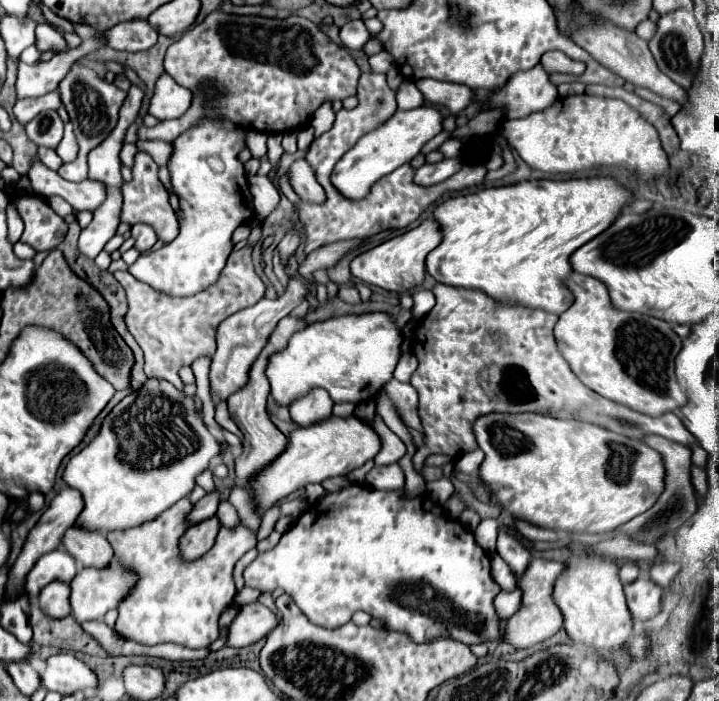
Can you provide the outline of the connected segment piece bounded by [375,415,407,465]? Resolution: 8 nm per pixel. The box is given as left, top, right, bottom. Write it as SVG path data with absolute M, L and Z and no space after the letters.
M379 415L375 417L375 427L383 433L383 449L375 457L375 465L397 463L405 455L405 451L407 451L405 445L403 445L403 441L393 431L389 431L389 427L385 427L385 423L381 421Z

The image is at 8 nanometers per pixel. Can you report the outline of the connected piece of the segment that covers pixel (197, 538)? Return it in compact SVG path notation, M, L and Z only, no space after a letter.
M217 517L205 519L201 523L195 523L189 527L189 531L185 533L185 537L181 539L181 553L185 559L197 559L201 555L205 555L211 545L215 543L215 537L221 529L221 523Z

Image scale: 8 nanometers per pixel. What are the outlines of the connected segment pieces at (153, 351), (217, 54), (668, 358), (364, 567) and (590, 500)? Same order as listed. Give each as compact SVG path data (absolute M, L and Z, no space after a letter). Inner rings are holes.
M245 245L243 249L233 251L217 283L189 297L171 297L161 291L155 291L147 283L137 281L127 271L113 273L113 277L127 291L129 311L127 311L125 323L129 327L129 333L135 337L135 341L145 353L145 375L147 377L161 377L173 383L177 389L183 389L183 381L177 375L179 367L191 365L199 355L213 355L217 325L225 317L255 305L263 297L265 285L253 271L251 249L253 249L251 245Z
M213 11L209 17L205 17L203 23L195 25L191 31L187 31L181 41L173 43L165 53L165 73L171 75L179 85L187 87L193 93L191 107L183 117L177 121L161 121L157 127L141 127L139 137L141 139L163 139L173 141L197 121L207 119L219 119L219 121L231 121L241 129L253 129L253 131L269 131L269 133L283 133L283 131L297 131L305 125L309 125L315 109L327 101L327 99L347 99L355 95L357 81L359 81L359 67L349 55L345 47L335 45L331 39L325 37L325 33L319 29L319 25L311 23L309 19L291 15L287 19L265 19L265 17L239 17L239 15L227 15L223 11ZM203 85L213 85L219 89L217 95L209 97L203 89Z
M573 273L569 289L575 301L559 315L555 337L561 355L581 383L611 401L651 417L683 407L685 393L681 393L681 385L673 377L673 359L681 351L681 337L671 325L649 315L615 309L607 287L595 277Z
M349 485L341 491L327 493L281 535L277 547L259 553L257 559L247 565L243 579L247 587L259 591L285 589L309 621L327 629L345 625L355 611L362 610L371 617L379 617L387 631L403 631L417 643L435 637L451 637L473 645L489 643L499 635L499 619L493 607L499 585L489 573L489 555L475 543L471 531L445 515L441 505L427 495L409 497L403 489L379 491L367 485Z
M489 413L475 421L473 431L479 447L485 451L479 477L497 493L497 501L503 509L537 527L571 533L609 533L651 509L665 489L665 467L655 449L641 439L623 437L599 425L575 419L555 419L543 413Z

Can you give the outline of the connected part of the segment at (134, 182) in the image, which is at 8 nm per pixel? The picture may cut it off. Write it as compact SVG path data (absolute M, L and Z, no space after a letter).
M139 151L137 157L135 157L135 165L133 165L133 179L123 185L121 219L123 221L131 221L129 225L147 223L147 225L151 225L155 229L157 237L163 243L171 243L179 233L179 221L175 217L175 211L169 205L169 193L163 187L163 183L159 181L157 171L159 171L159 165L151 159L151 155L147 155L145 151Z

